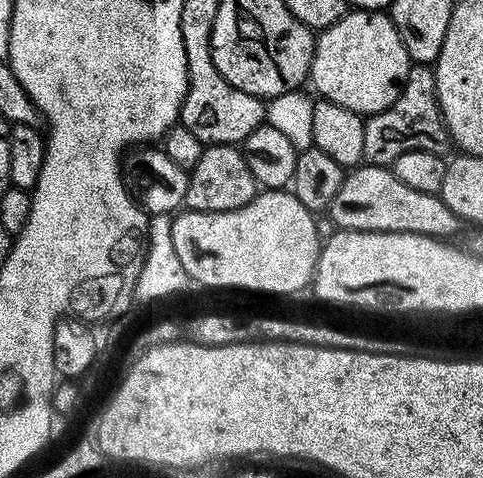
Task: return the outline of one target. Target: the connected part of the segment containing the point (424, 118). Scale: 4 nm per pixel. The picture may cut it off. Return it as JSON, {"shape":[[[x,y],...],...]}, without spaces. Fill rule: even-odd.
{"shape":[[[412,63],[394,105],[364,119],[363,162],[373,167],[391,168],[395,159],[402,157],[402,153],[410,153],[410,149],[426,149],[426,153],[447,156],[448,147],[450,136],[436,96],[435,70],[426,63]]]}

